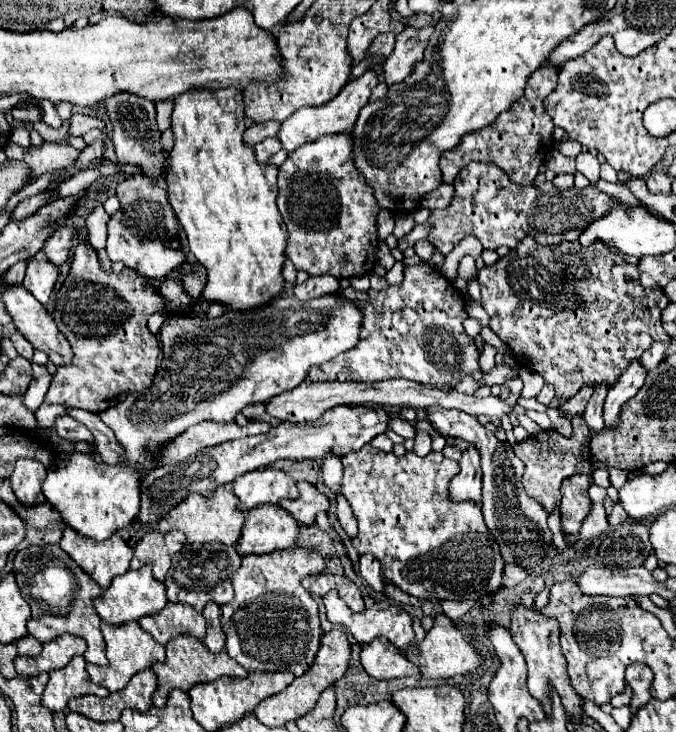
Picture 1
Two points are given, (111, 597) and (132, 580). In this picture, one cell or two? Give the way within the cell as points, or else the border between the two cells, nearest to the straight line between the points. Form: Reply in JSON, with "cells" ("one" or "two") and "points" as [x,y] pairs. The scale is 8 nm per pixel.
{"cells":"one","points":[[121,587]]}

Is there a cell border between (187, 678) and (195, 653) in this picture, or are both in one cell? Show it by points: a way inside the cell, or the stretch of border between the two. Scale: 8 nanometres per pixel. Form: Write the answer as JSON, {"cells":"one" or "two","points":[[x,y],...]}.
{"cells":"one","points":[[195,666]]}

